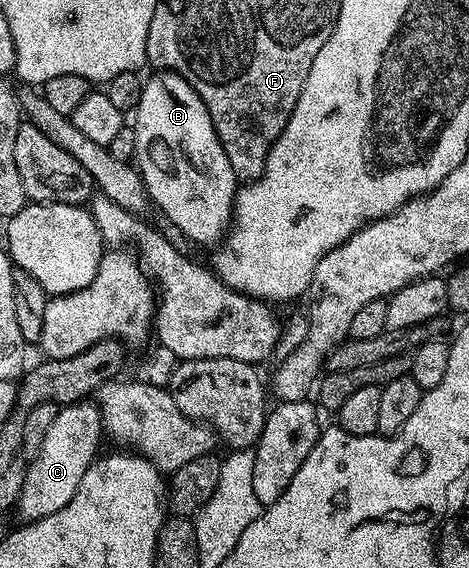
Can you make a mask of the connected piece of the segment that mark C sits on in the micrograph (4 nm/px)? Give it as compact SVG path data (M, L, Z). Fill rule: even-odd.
M84 399L64 404L60 408L57 419L53 419L45 440L41 442L41 451L27 466L17 502L17 510L24 522L45 519L45 515L61 511L61 507L65 507L65 503L77 495L77 487L81 487L85 471L89 471L89 467L97 460L99 440L102 442L104 437L98 404Z

